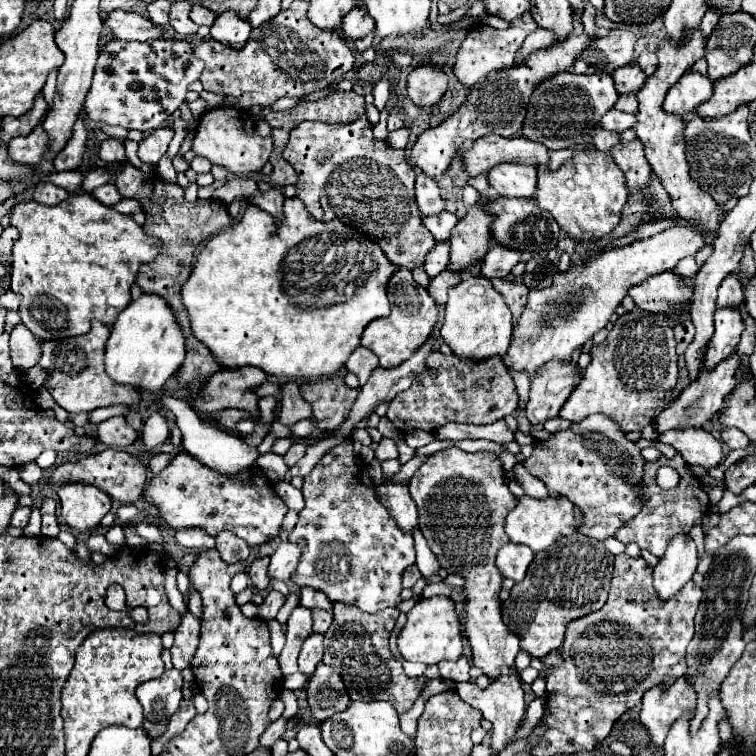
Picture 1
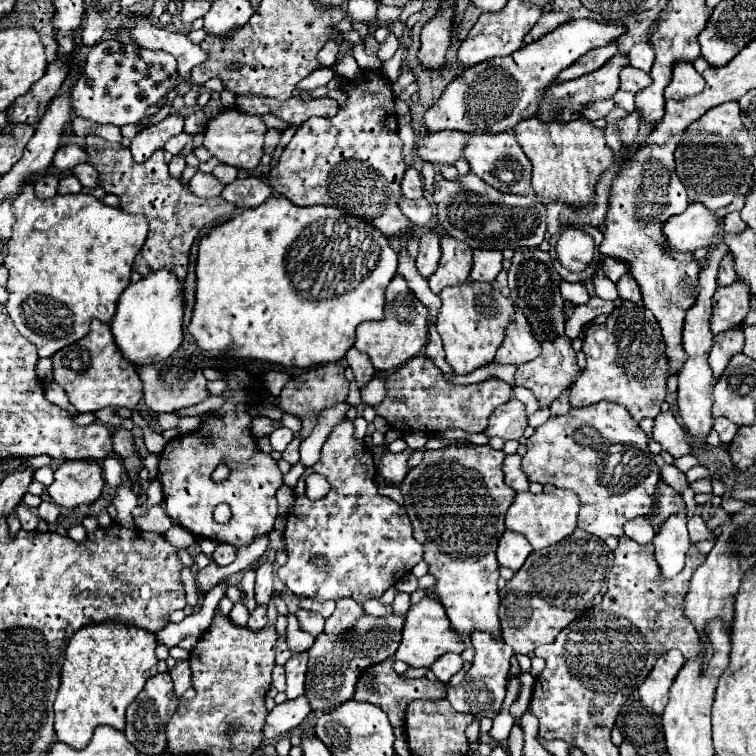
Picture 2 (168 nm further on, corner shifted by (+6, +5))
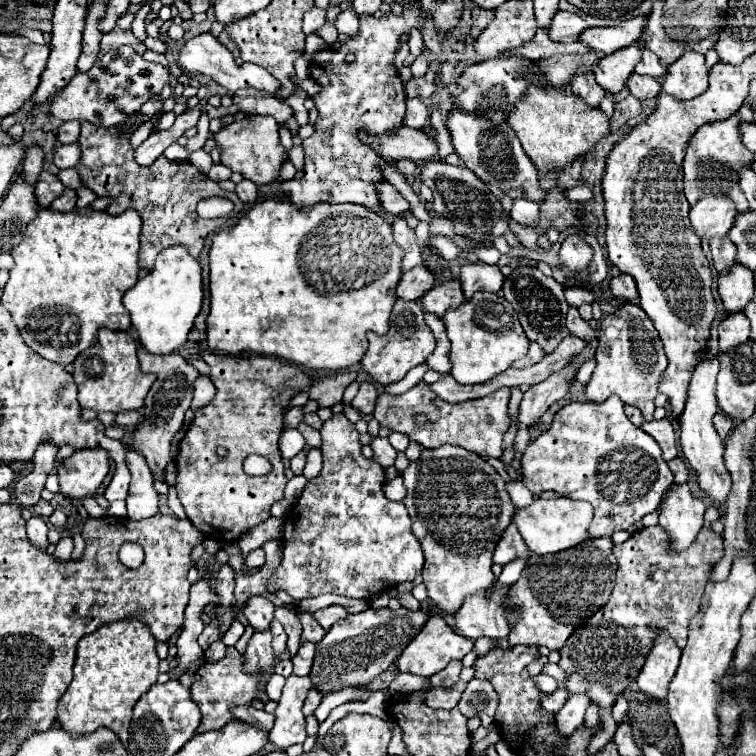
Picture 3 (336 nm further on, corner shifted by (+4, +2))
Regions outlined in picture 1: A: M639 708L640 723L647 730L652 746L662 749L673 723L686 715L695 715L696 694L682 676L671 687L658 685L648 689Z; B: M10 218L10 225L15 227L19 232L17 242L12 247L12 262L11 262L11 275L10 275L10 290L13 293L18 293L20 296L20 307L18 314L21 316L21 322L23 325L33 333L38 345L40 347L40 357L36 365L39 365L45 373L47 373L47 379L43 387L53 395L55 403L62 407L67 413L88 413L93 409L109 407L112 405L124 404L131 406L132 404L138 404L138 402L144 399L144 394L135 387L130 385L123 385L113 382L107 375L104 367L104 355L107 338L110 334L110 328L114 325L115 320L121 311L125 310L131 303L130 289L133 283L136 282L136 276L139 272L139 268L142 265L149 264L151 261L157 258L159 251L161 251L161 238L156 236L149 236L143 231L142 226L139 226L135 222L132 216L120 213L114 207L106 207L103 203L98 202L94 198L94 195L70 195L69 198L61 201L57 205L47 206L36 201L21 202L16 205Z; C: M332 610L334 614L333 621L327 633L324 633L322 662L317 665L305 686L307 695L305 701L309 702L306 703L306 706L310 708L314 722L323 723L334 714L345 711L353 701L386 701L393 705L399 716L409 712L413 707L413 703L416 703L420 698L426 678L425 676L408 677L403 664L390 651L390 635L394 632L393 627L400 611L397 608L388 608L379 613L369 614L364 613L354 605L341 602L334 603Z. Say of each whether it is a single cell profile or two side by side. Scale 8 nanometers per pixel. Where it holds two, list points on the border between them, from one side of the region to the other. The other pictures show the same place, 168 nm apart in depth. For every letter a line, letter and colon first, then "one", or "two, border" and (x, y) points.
A: one
B: two, border (109, 328), (102, 322), (93, 319), (90, 322), (89, 329), (82, 334), (38, 340)
C: two, border (322, 661), (340, 676), (344, 689), (352, 701)

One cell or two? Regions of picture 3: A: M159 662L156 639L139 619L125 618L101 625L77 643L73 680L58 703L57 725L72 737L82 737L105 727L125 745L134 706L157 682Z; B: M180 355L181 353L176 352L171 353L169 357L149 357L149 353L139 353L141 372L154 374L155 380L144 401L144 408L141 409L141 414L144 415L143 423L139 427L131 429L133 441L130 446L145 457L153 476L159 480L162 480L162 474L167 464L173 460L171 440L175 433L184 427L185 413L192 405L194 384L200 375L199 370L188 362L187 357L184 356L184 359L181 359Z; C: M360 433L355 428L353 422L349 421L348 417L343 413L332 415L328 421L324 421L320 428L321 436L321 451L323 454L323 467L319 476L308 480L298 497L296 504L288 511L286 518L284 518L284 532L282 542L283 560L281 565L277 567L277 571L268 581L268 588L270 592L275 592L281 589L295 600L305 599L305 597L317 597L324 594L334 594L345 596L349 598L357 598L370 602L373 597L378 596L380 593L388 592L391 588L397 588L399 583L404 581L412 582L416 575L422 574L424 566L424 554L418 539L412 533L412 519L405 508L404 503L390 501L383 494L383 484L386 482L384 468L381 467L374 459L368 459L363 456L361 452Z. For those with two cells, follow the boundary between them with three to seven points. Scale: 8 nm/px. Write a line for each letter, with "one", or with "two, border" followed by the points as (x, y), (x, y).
A: one
B: one
C: one

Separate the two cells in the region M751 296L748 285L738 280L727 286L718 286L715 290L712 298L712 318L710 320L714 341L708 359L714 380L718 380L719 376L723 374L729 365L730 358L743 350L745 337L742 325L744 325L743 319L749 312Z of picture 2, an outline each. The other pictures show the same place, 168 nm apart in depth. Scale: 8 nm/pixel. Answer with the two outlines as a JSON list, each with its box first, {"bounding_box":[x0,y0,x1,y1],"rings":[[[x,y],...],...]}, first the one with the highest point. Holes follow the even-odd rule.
[{"bounding_box":[710,280,752,335],"rings":[[[735,280],[733,284],[718,286],[712,298],[712,318],[710,328],[713,335],[739,329],[744,325],[752,296],[748,285]]]},{"bounding_box":[708,327,745,380],"rings":[[[742,327],[714,335],[713,347],[711,347],[708,359],[714,380],[718,380],[719,376],[723,374],[729,365],[730,358],[742,352],[744,342],[745,337]]]}]

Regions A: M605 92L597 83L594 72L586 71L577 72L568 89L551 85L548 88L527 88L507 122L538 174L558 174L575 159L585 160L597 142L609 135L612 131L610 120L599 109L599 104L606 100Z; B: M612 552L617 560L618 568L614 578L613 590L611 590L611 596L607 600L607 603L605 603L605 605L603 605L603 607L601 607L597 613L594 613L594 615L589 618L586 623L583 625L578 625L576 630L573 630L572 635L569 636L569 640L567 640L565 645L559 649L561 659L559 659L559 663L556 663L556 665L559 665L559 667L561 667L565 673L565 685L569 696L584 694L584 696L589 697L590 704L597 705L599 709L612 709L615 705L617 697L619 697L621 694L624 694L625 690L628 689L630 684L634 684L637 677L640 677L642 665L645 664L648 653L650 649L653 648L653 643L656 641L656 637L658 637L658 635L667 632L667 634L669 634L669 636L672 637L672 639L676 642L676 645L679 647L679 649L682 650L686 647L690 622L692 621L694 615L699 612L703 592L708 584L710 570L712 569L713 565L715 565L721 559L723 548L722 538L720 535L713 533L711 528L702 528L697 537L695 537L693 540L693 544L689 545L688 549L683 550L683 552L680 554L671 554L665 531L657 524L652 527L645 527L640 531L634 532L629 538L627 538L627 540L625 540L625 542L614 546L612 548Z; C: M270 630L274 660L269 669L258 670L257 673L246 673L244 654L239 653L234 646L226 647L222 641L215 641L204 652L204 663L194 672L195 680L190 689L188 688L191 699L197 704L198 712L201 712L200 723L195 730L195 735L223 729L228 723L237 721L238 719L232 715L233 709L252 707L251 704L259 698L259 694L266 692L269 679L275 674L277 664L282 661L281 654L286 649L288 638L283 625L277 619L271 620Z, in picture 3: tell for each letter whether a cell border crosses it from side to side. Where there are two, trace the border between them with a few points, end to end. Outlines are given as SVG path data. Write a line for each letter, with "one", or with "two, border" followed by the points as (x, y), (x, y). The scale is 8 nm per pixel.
A: two, border (568, 88), (589, 107), (598, 106)
B: one
C: two, border (227, 647), (221, 658), (210, 662), (204, 660)

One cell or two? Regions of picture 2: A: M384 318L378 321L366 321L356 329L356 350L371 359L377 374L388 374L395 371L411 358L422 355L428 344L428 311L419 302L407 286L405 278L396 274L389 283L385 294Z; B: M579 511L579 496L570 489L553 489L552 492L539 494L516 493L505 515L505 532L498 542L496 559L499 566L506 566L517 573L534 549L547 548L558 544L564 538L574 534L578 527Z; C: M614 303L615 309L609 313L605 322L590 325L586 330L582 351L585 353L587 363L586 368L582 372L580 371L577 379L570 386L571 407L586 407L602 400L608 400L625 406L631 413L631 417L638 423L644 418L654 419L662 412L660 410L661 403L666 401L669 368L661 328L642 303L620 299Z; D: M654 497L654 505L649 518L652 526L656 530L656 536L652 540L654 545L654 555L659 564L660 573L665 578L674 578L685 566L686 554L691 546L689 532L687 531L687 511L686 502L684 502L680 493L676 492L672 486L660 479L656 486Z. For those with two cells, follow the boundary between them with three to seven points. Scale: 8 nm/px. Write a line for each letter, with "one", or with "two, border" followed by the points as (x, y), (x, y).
A: one
B: two, border (506, 529), (512, 529), (520, 533), (533, 549)
C: one
D: two, border (684, 509), (673, 513), (658, 528), (658, 531)

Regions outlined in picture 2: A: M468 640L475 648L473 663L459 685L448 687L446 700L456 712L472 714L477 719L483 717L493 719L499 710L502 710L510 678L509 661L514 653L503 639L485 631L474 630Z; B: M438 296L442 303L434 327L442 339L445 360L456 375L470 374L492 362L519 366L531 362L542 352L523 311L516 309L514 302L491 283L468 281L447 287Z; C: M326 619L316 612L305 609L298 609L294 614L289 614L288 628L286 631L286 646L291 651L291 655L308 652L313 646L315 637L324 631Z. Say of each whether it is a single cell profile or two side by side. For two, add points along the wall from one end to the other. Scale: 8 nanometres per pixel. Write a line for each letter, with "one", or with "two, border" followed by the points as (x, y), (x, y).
A: one
B: two, border (516, 309), (515, 319), (506, 328), (502, 343), (495, 352), (494, 361)
C: two, border (295, 615), (298, 625), (314, 637)

